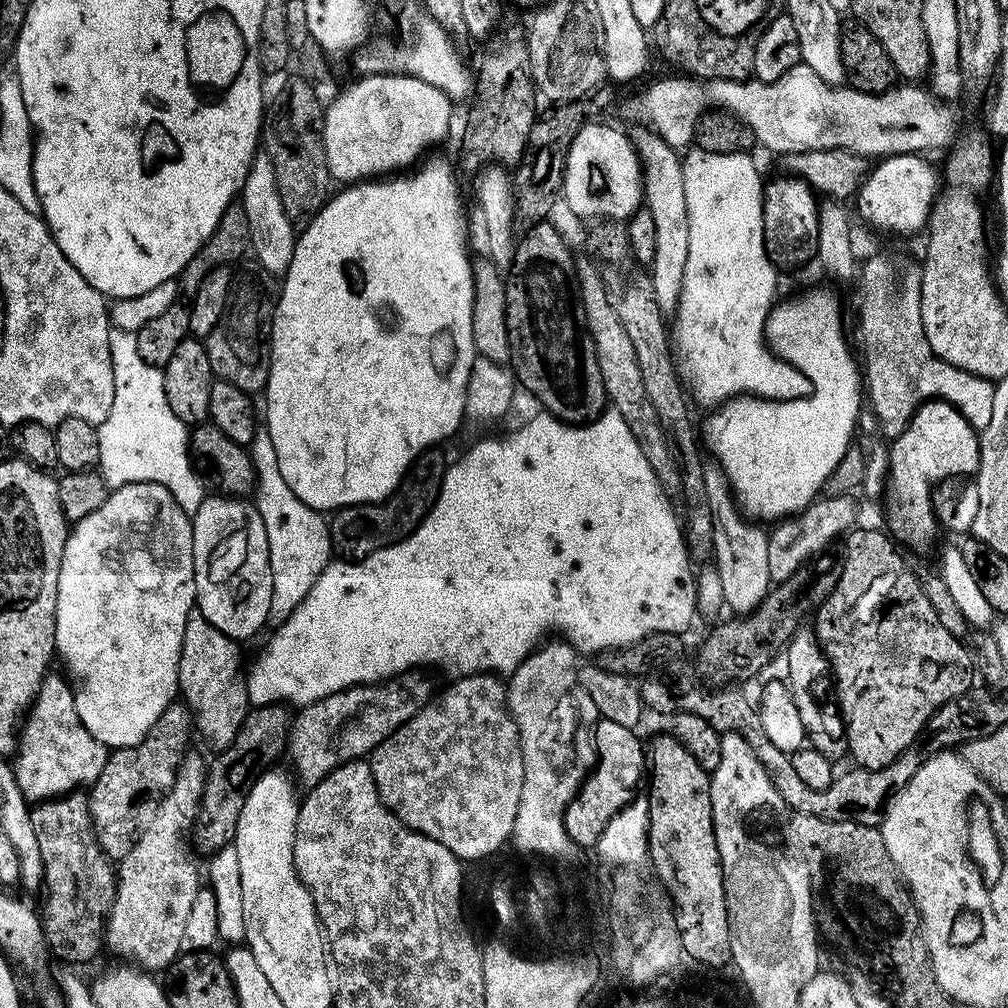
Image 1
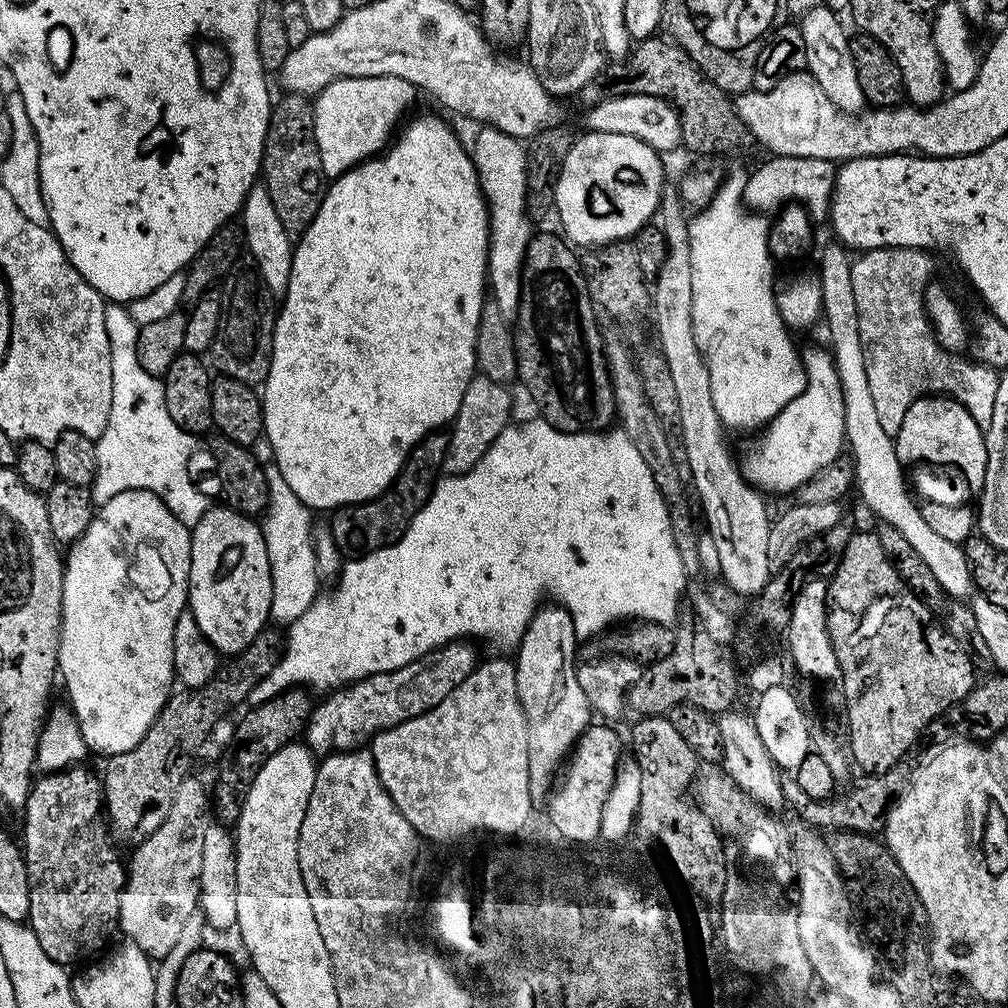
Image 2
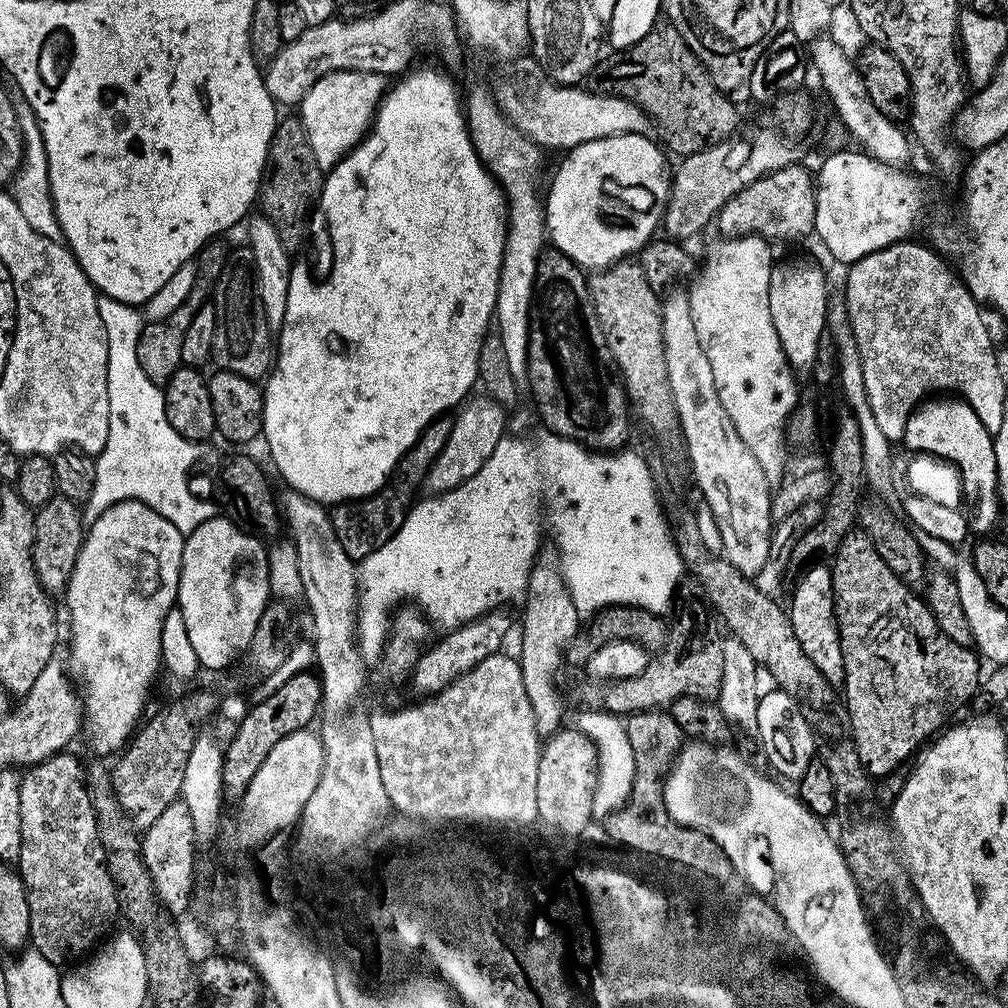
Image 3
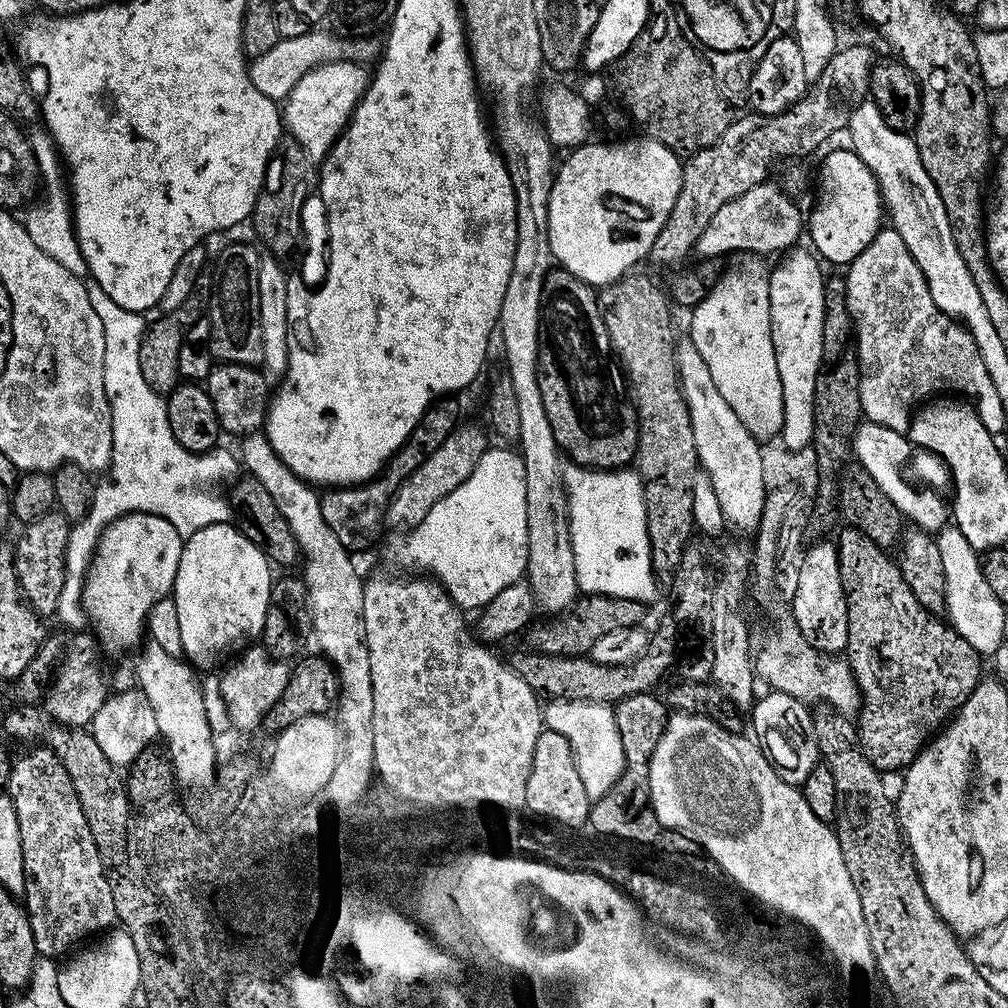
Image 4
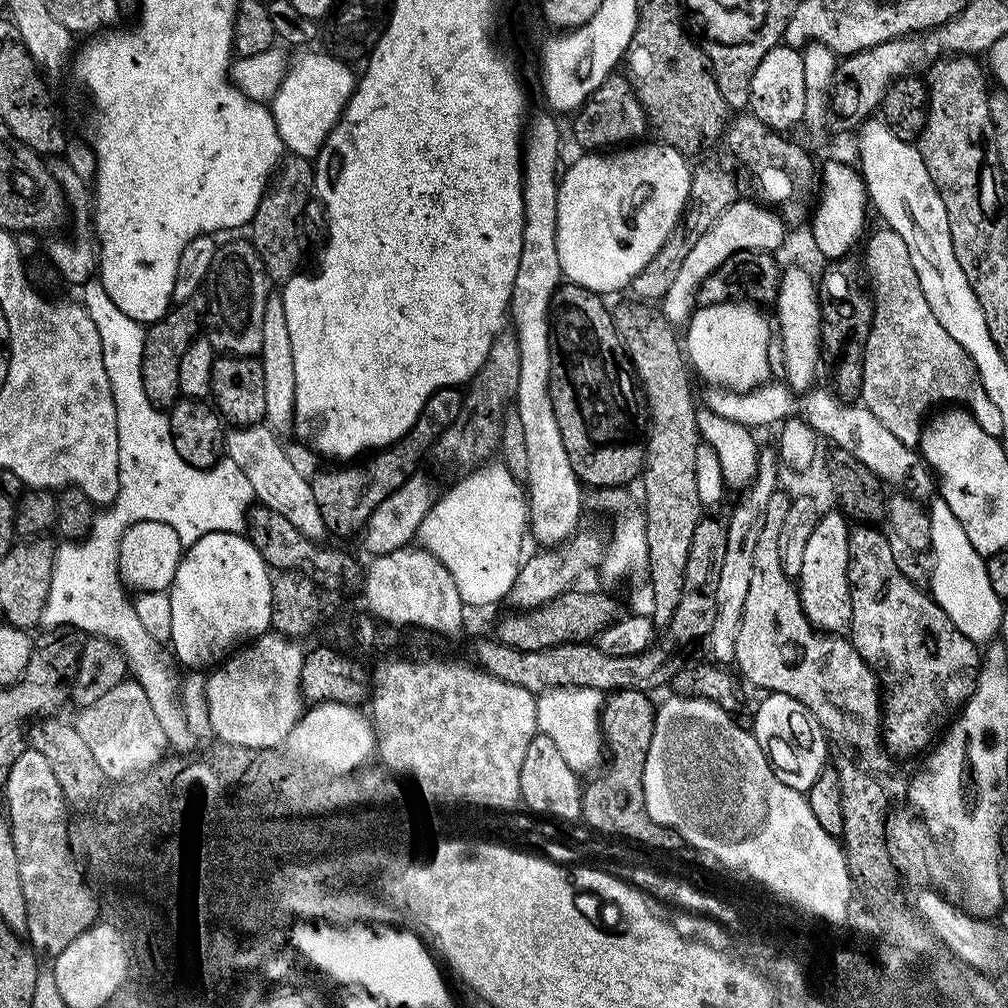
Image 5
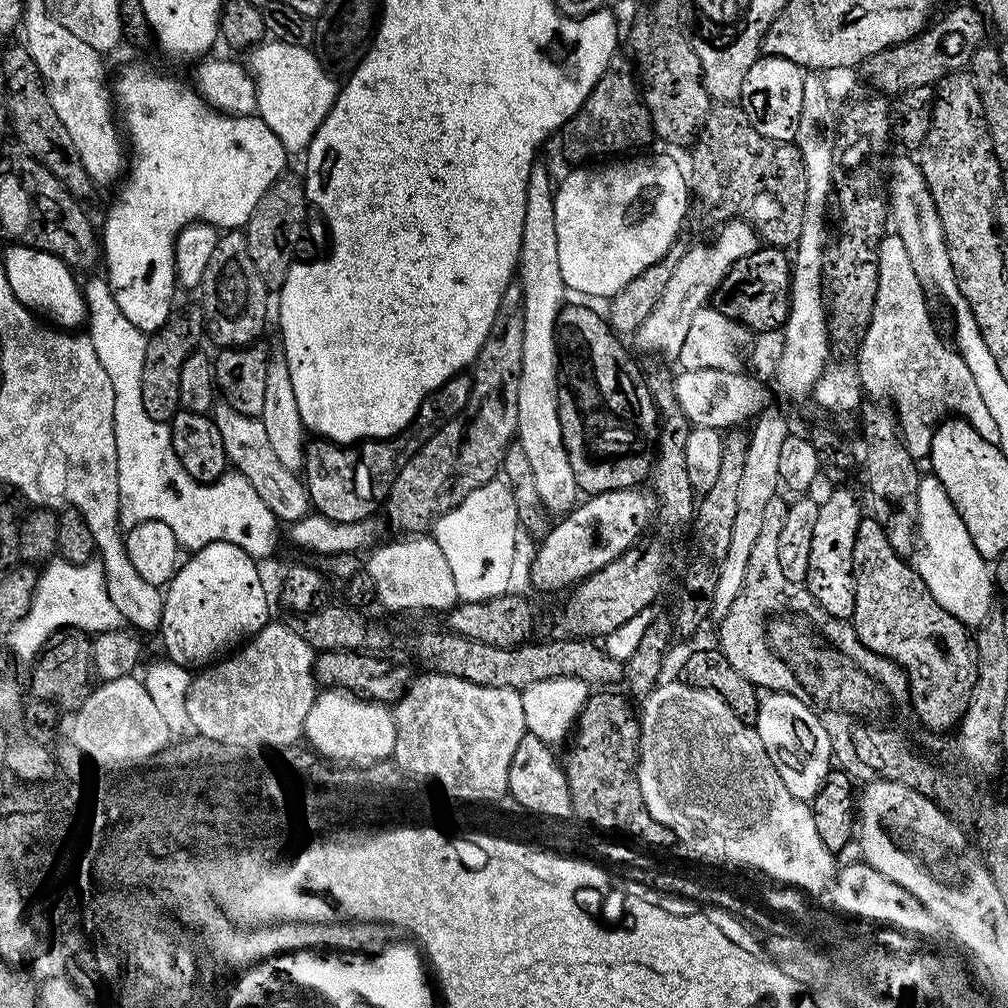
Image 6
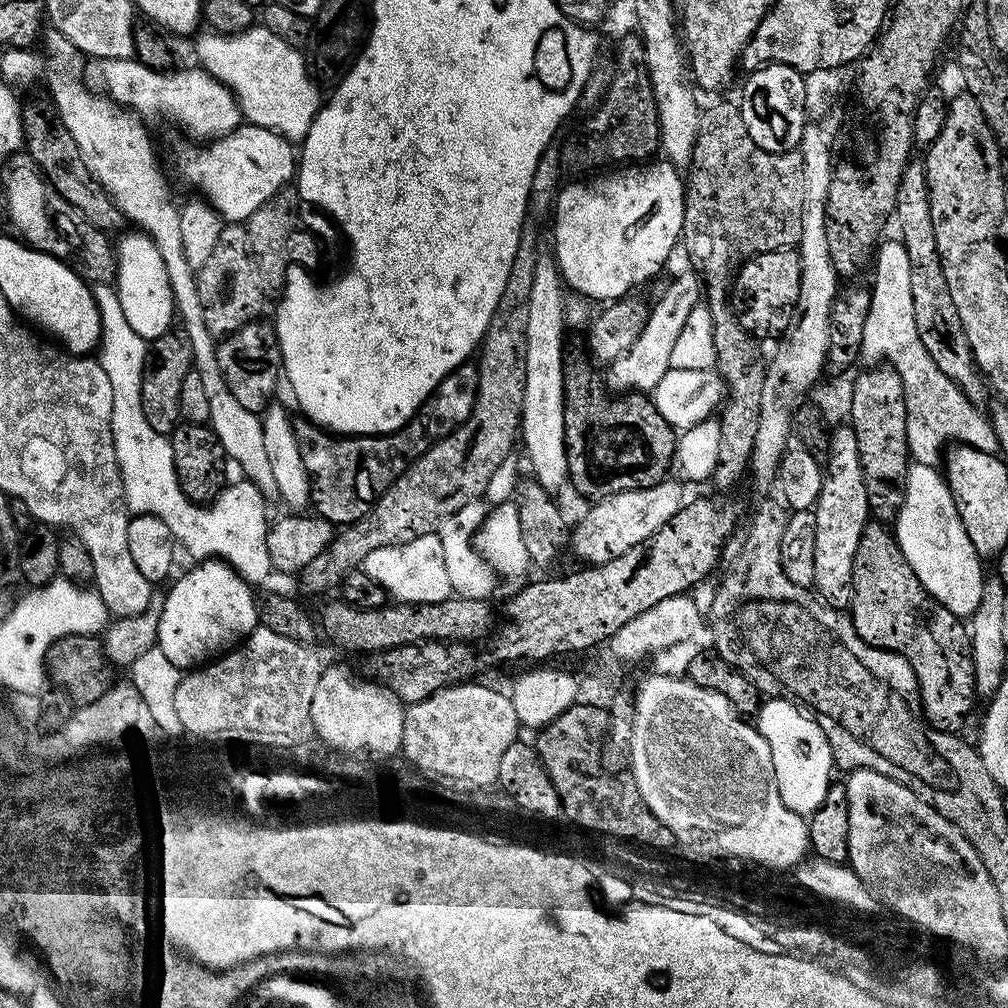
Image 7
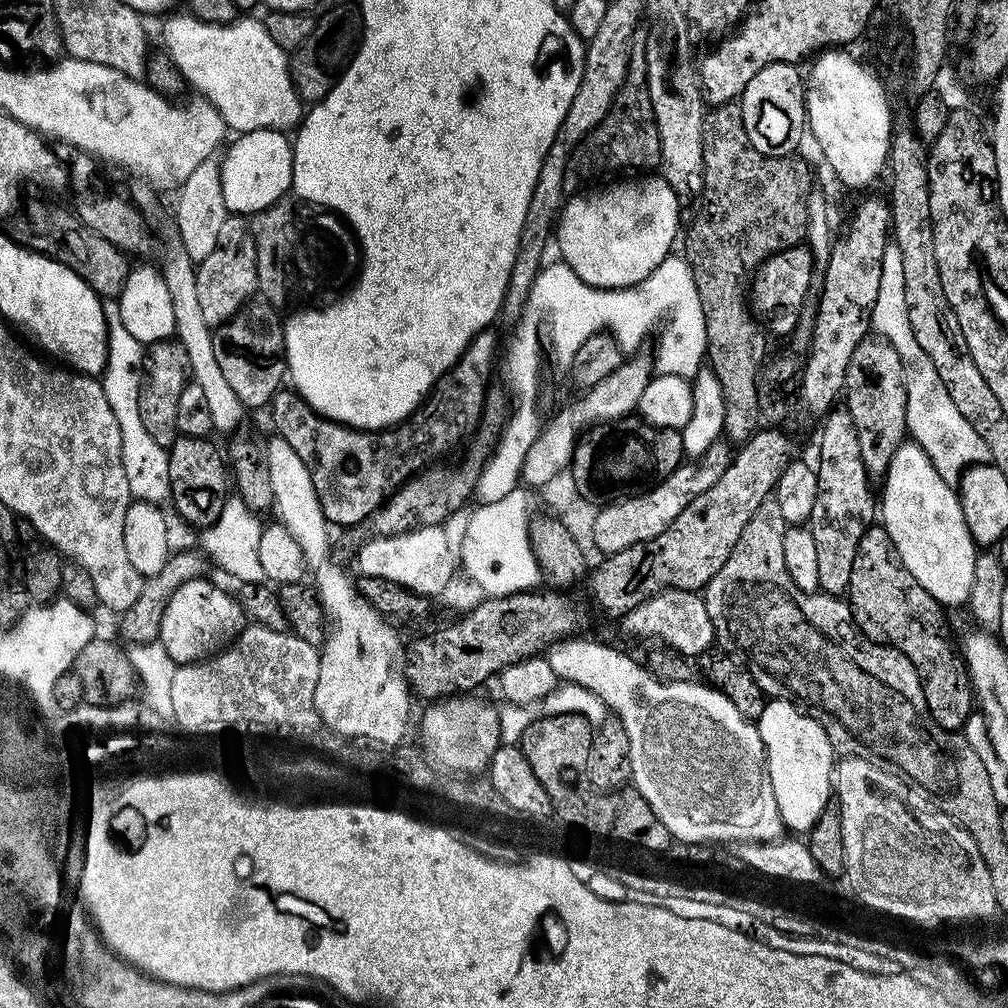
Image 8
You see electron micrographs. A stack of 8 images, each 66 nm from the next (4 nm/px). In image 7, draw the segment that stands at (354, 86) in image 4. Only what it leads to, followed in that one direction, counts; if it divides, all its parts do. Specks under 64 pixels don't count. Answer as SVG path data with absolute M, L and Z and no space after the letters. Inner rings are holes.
M263 26L247 28L236 36L207 35L195 37L195 39L197 38L196 56L200 59L197 60L199 67L203 68L205 72L209 72L211 76L215 76L217 80L223 80L232 89L241 117L247 123L276 132L289 142L303 141L305 134L312 131L314 118L322 107L320 92L316 89L315 84L317 81L306 63L305 53L294 46L286 46L286 42L282 42L282 38L274 38L274 34L270 34L270 30L266 30Z

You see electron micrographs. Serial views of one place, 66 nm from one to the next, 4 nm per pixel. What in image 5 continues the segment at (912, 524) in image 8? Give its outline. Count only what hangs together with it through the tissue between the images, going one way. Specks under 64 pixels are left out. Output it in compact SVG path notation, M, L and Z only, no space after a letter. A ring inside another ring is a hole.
M936 498L931 501L930 511L928 512L930 538L932 539L930 549L932 588L930 587L930 595L936 601L938 607L948 615L950 622L954 622L954 626L958 626L958 630L962 630L962 634L966 634L966 638L970 638L977 646L984 646L997 639L1000 630L1000 619L1006 615L1006 608L998 598L998 594L994 594L994 586L990 586L990 574L988 573L985 557L982 552L980 557L980 552L972 545L972 540L968 537L963 522L956 516L959 515L943 498Z

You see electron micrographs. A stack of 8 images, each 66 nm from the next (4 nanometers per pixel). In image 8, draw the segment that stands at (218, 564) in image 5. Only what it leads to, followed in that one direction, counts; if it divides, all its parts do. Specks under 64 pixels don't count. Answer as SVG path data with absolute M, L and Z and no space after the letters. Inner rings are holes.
M208 578L187 580L170 598L162 614L159 643L174 658L177 666L181 664L199 664L229 647L236 637L244 631L246 617L239 599L223 592Z

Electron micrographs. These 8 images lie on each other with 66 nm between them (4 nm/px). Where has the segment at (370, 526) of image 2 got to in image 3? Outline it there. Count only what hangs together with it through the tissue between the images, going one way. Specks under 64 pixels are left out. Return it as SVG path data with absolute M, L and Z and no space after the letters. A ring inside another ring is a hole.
M441 414L431 420L422 430L422 434L416 438L412 449L400 459L398 466L393 468L392 475L387 477L384 487L379 492L373 492L363 500L337 503L331 509L334 534L338 542L342 542L342 550L346 550L346 554L354 562L364 560L371 552L394 538L395 532L402 526L405 516L417 499L416 491L421 491L434 458L438 458L438 454L442 454L442 446L446 446L452 422L453 417L448 414Z

